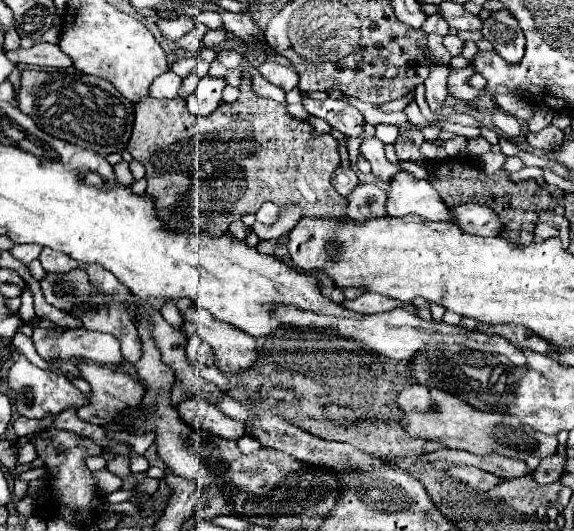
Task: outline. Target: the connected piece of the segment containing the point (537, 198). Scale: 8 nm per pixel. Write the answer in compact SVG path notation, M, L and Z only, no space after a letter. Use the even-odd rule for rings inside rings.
M399 134L397 142L395 142L395 150L397 150L397 158L399 160L409 160L415 162L419 166L423 166L427 170L427 174L431 176L431 184L435 186L435 190L439 192L439 196L443 196L443 202L451 204L451 206L459 206L459 204L467 204L467 202L487 202L493 210L501 212L501 218L505 220L505 238L509 236L513 242L519 244L527 244L533 240L533 228L537 222L537 214L545 208L557 208L557 198L541 188L535 180L525 180L523 184L515 184L509 180L509 172L499 170L495 174L487 174L477 158L473 156L463 156L463 158L447 158L447 160L429 160L421 154L421 148L409 140L407 136ZM523 186L523 190L521 190Z

